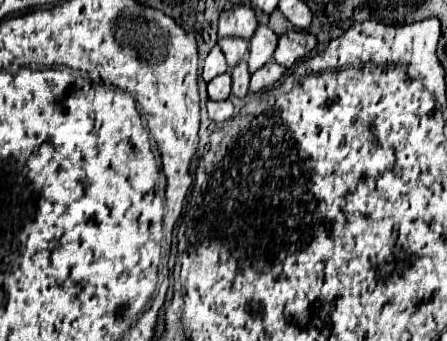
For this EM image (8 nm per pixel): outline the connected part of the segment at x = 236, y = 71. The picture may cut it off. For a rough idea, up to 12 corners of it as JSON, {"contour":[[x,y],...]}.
{"contour":[[244,60],[232,68],[232,94],[248,94],[250,72]]}

